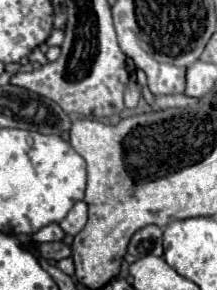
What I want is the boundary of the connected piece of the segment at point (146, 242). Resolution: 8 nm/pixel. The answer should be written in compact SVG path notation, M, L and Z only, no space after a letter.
M157 225L143 227L141 231L137 231L137 233L131 237L131 243L129 243L129 249L127 249L127 251L129 251L135 259L141 259L141 257L147 257L147 255L161 257L161 255L163 255L161 235L163 235L163 229L157 227Z

